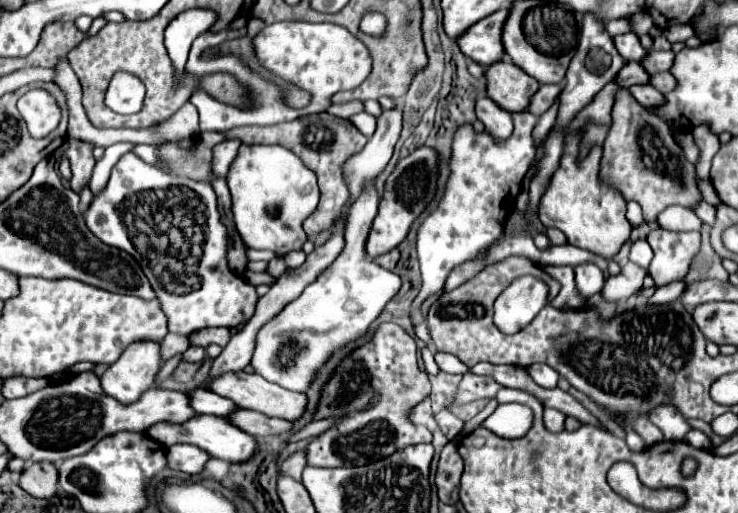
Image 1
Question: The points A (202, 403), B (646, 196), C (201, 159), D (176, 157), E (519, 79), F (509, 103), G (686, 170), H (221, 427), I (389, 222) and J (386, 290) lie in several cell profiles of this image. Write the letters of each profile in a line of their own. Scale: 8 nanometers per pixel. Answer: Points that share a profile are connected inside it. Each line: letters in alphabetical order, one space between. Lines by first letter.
A
B G
C D
E F
H
I
J

